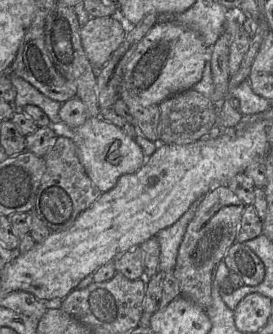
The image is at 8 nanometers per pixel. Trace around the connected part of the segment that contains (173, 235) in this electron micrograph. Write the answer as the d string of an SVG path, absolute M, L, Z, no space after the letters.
M202 198L197 199L176 223L159 231L155 236L160 245L159 272L166 272L174 269L179 246L201 200Z

